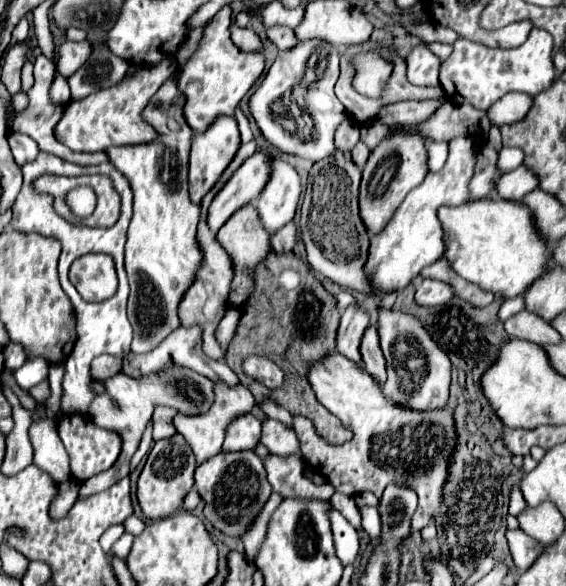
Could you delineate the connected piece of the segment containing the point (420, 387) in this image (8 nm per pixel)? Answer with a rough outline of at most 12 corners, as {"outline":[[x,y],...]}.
{"outline":[[379,308],[383,392],[443,408],[451,362],[413,314]]}

